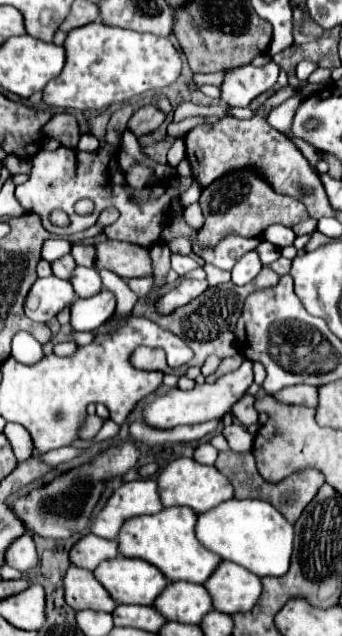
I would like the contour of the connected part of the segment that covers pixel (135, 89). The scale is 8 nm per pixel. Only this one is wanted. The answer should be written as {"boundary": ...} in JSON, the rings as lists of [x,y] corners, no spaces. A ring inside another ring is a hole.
{"boundary":[[[101,20],[71,30],[63,48],[67,52],[65,68],[43,90],[43,102],[63,110],[105,110],[147,90],[171,86],[183,66],[181,54],[169,38],[107,26]]]}

